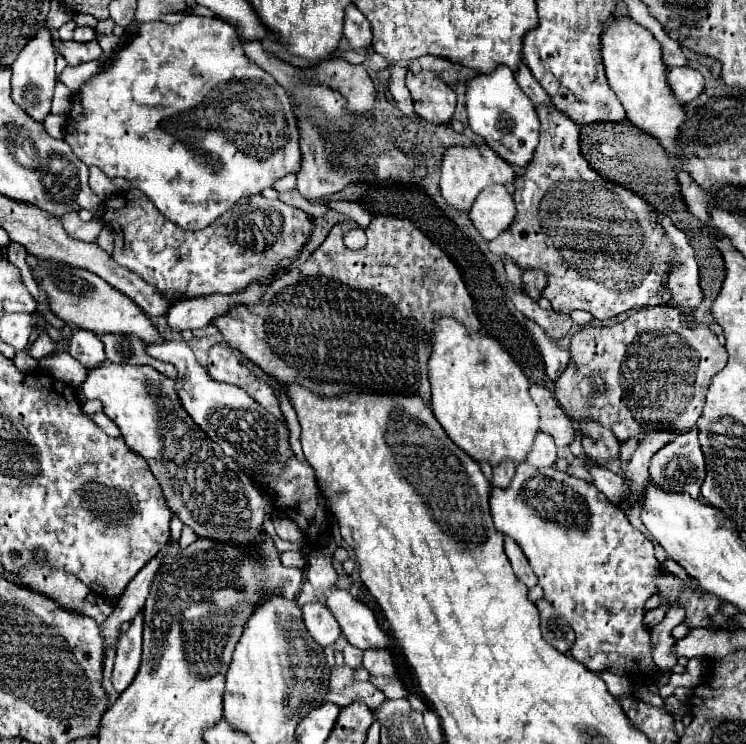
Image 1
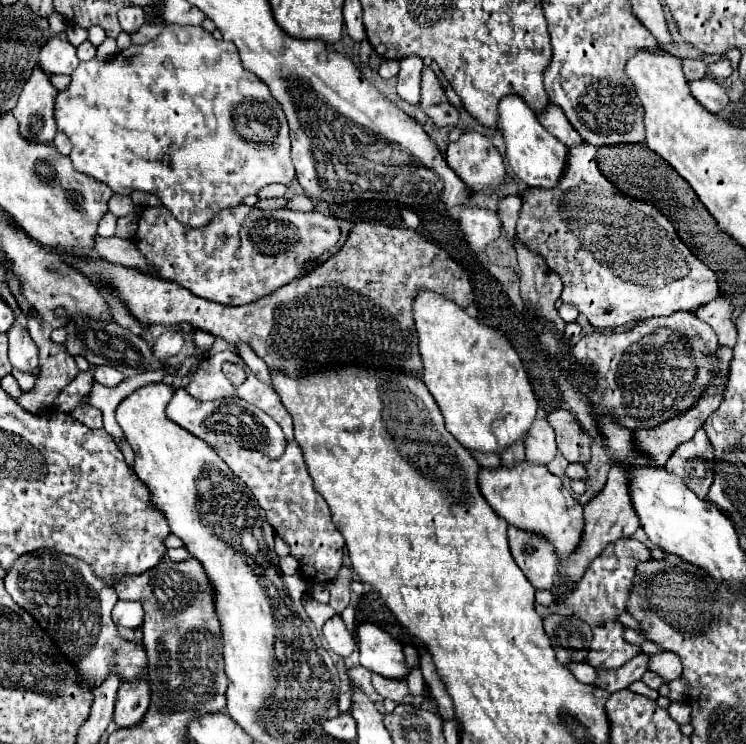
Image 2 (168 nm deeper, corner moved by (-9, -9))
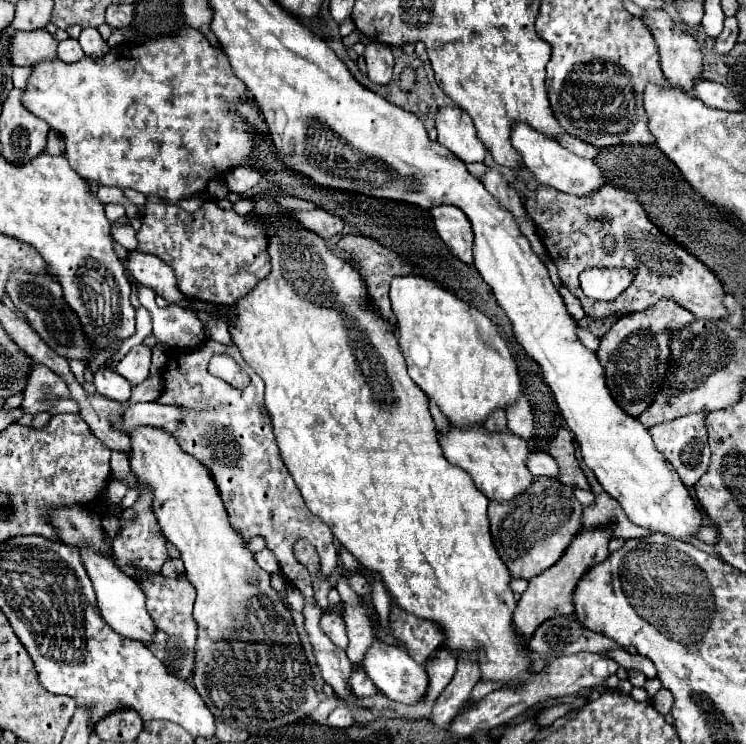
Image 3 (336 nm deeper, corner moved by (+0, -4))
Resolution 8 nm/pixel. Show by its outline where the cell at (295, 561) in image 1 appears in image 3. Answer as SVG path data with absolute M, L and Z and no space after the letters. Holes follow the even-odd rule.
M263 549L263 551L255 553L255 561L257 561L257 565L259 565L261 569L265 569L267 573L279 571L279 565L277 565L277 561L275 561L275 557L273 557L273 553L271 553L269 549Z

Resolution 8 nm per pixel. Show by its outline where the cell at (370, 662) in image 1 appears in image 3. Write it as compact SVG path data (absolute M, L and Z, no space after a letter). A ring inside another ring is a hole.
M355 671L351 675L351 679L347 681L347 685L351 687L351 693L355 693L357 697L371 697L377 693L377 687L373 685L373 681L363 671Z

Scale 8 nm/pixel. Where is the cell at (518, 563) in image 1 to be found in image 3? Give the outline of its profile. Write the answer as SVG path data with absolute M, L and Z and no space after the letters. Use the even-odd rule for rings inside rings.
M557 477L535 479L535 485L527 489L523 497L515 497L515 501L507 501L507 505L491 501L487 515L491 539L501 561L507 565L511 577L521 579L531 579L555 565L575 533L583 529L583 505L575 499L573 489L563 485Z

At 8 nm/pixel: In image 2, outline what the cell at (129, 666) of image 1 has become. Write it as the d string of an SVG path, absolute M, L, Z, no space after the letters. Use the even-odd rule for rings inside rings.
M144 676L134 678L134 682L124 682L118 690L114 722L118 728L134 726L142 720L150 704L150 688Z

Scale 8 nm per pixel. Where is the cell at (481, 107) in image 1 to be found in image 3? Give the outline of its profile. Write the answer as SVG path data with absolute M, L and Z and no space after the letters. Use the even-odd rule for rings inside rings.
M521 123L513 125L511 145L521 153L525 167L535 175L535 179L541 185L555 187L557 191L563 191L563 193L569 193L569 195L575 195L575 197L591 195L591 193L599 191L603 185L609 185L609 181L603 177L603 173L601 173L601 169L597 167L595 161L583 159L583 157L567 151L557 139L551 139L543 133L537 133L529 125L521 125Z

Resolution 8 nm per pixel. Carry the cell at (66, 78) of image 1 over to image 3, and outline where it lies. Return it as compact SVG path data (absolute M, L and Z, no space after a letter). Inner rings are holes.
M15 67L13 69L13 85L19 87L19 89L25 89L29 75L31 75L29 67Z

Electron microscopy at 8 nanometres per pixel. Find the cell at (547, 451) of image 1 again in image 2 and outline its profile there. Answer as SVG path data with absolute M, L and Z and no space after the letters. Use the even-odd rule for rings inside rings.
M538 414L526 442L526 460L532 464L550 464L558 452L558 446L554 442L554 430L544 420L544 414Z

